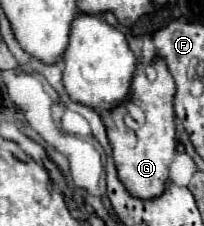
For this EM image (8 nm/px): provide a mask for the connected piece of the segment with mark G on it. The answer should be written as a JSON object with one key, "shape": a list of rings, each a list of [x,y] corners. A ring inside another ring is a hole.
{"shape":[[[157,55],[157,57],[153,57],[151,65],[157,73],[157,77],[153,81],[149,81],[149,77],[145,73],[147,65],[137,63],[135,75],[131,81],[131,93],[129,93],[129,99],[145,111],[145,115],[147,115],[145,125],[135,129],[135,131],[129,129],[123,123],[123,103],[121,103],[121,105],[111,109],[113,121],[111,121],[111,127],[107,127],[107,137],[109,137],[111,147],[113,147],[113,159],[117,165],[119,179],[131,195],[141,197],[141,199],[153,199],[153,197],[163,193],[165,181],[169,177],[169,163],[173,161],[175,145],[177,145],[175,111],[173,111],[173,99],[175,99],[177,87],[175,87],[175,81],[173,81],[169,69],[165,67],[165,59],[161,59]]]}

